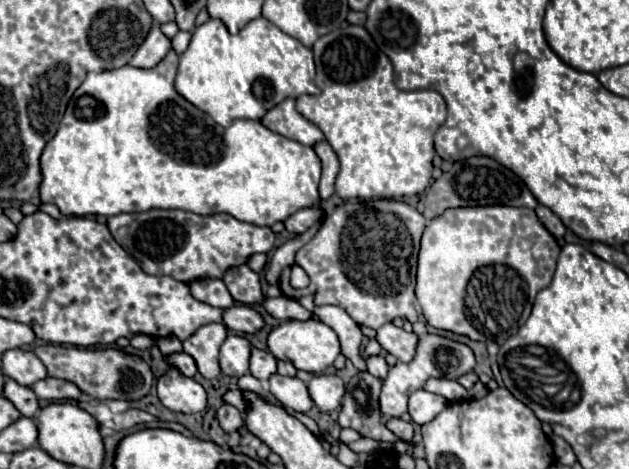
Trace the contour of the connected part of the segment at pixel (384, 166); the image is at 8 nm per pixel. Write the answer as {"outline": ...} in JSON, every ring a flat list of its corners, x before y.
{"outline":[[346,26,346,28,332,30,326,36,322,36,320,40,316,40,316,44,312,46,312,52,314,52,314,60,316,60,316,84,320,86,322,92,318,96,300,96,300,98,296,98,296,108,306,120,316,124,324,132,326,140,330,142,330,146,334,148,334,152,340,158,340,174,336,178,336,194,343,200,352,198,359,200,402,199,405,196,422,194,426,190,426,186,430,184,434,169,433,159,436,155,434,135,446,120,446,102,444,102,444,98,434,90,412,90,412,92,398,90,396,84,394,84,392,62,388,60,388,56,384,56,384,52,380,52,380,48,376,48,376,42,372,40,372,36,368,36,368,30,364,26]]}

